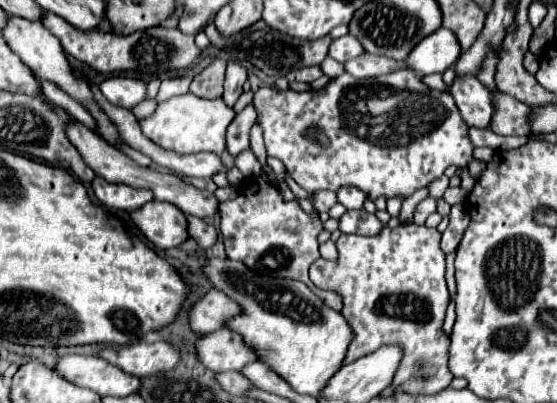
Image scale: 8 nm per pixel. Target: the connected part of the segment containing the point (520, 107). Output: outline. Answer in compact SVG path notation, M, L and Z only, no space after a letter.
M500 92L498 96L494 96L492 104L494 104L494 114L490 120L490 130L494 134L502 134L502 136L528 136L530 134L530 128L528 128L530 106Z

